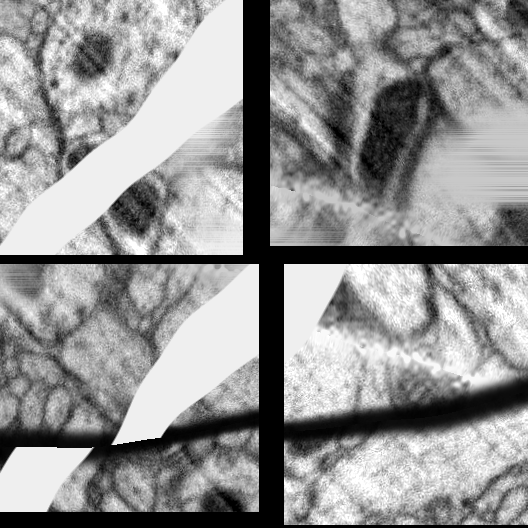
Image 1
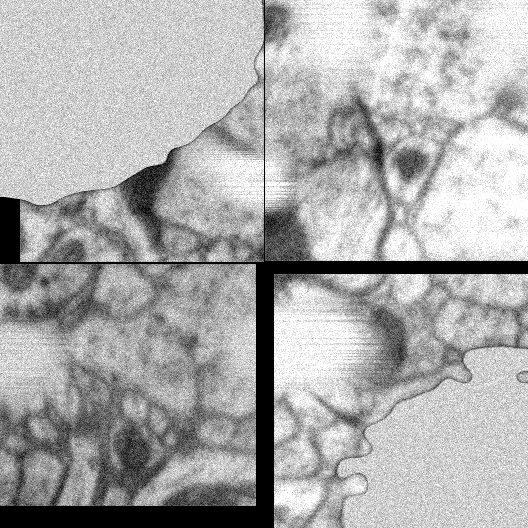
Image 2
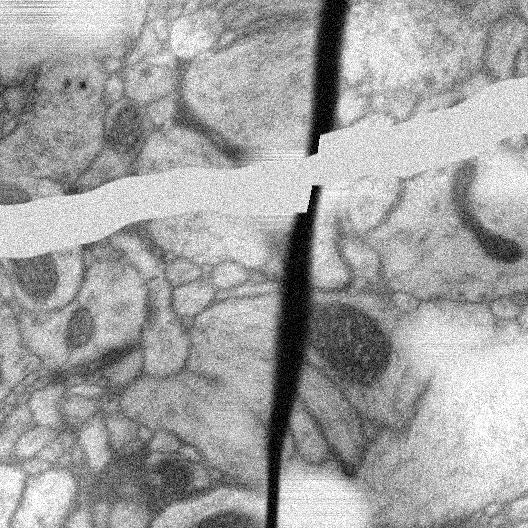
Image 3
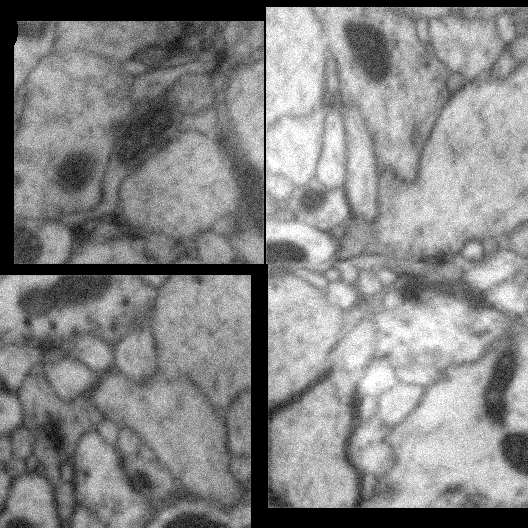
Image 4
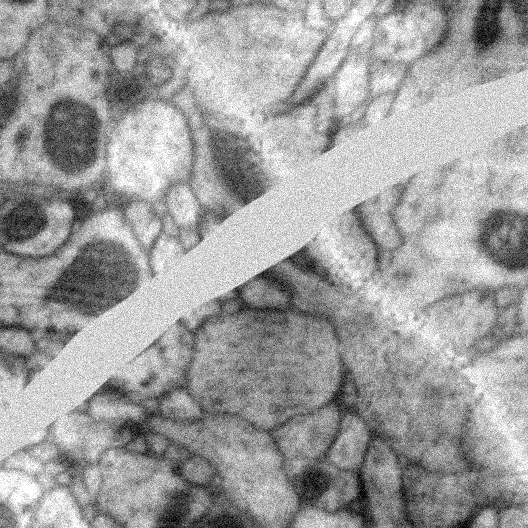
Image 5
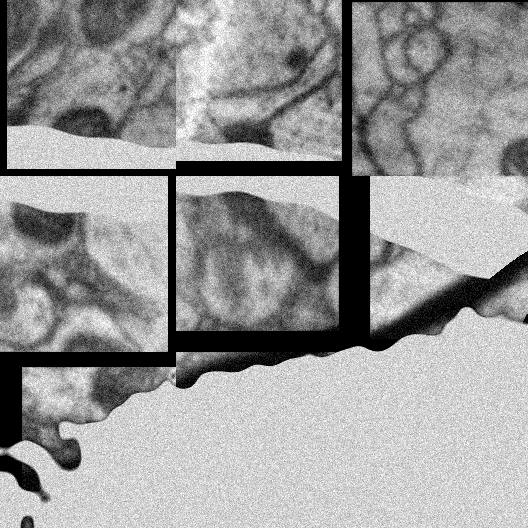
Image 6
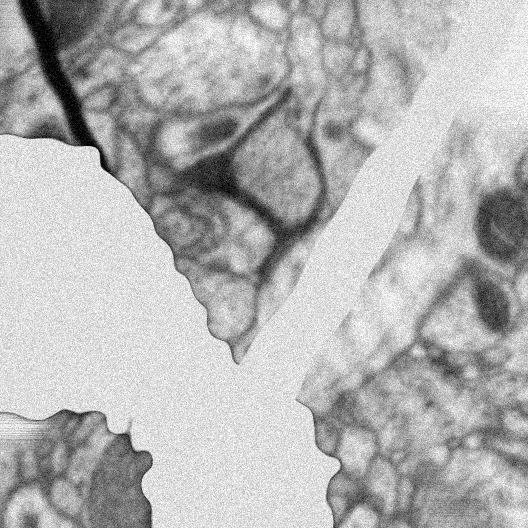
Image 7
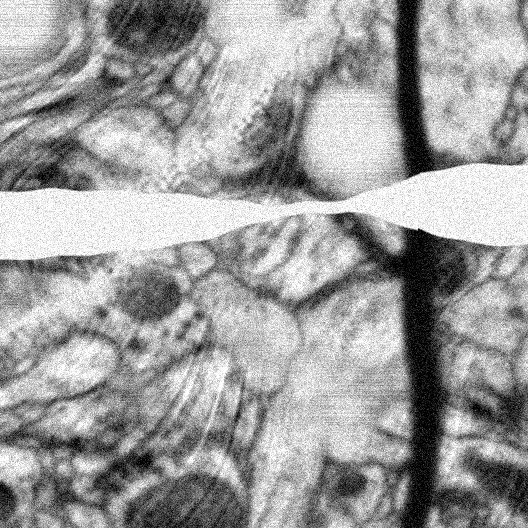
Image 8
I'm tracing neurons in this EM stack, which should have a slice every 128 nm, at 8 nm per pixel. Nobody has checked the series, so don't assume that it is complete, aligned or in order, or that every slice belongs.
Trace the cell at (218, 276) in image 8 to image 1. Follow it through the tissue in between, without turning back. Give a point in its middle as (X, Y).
(298, 383)

